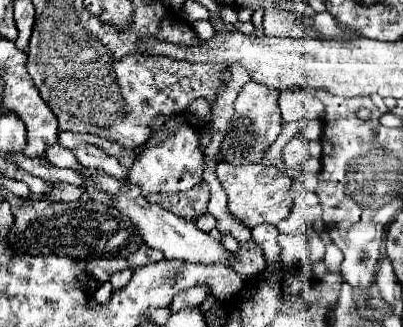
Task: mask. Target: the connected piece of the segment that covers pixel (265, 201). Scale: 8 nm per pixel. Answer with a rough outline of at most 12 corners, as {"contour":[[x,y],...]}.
{"contour":[[267,165],[216,166],[249,229],[289,215],[291,179]]}

